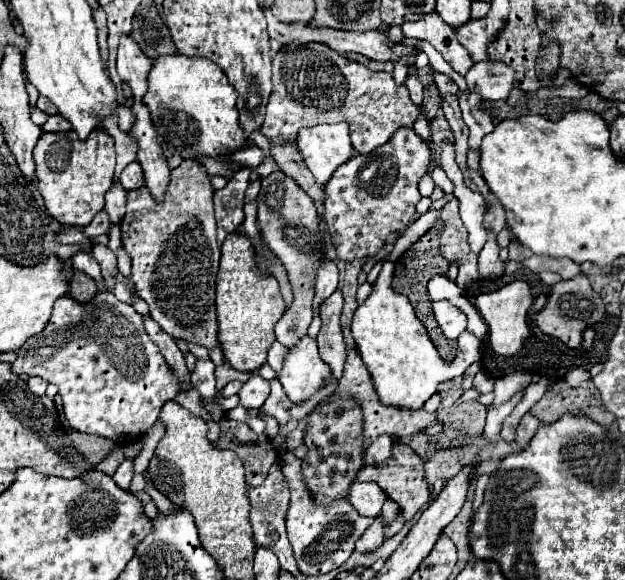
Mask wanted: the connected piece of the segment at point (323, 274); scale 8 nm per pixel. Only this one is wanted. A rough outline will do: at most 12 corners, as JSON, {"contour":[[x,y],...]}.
{"contour":[[327,257],[319,263],[315,309],[337,289],[337,265]]}

